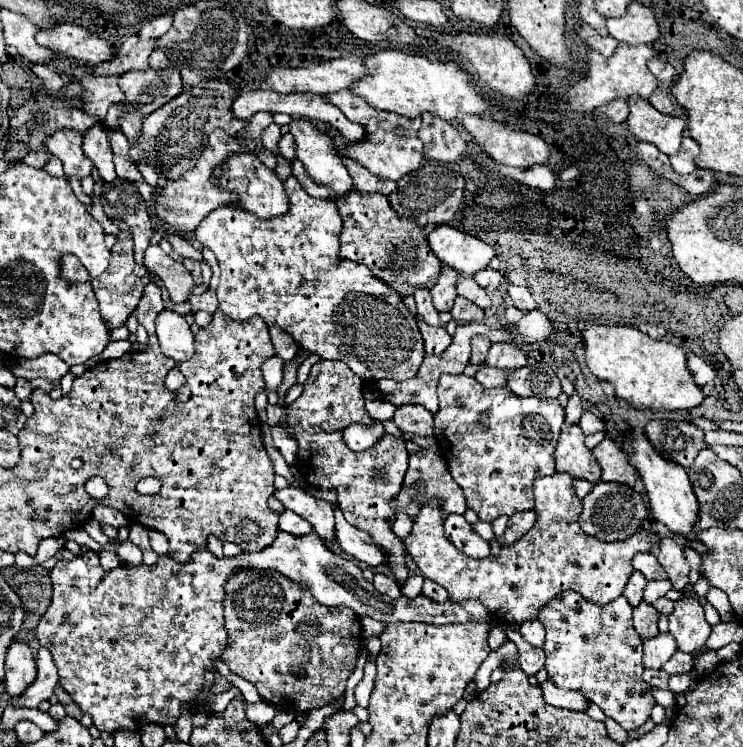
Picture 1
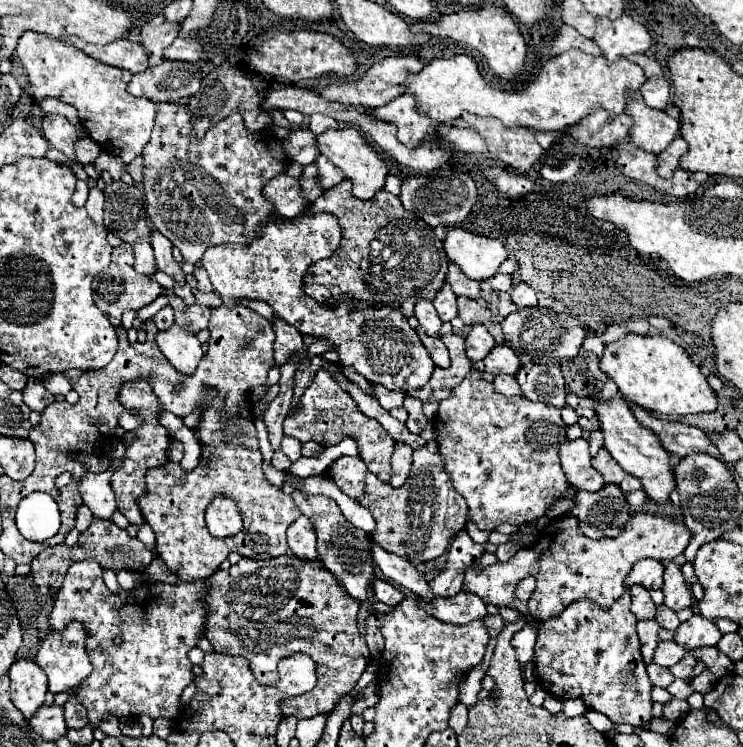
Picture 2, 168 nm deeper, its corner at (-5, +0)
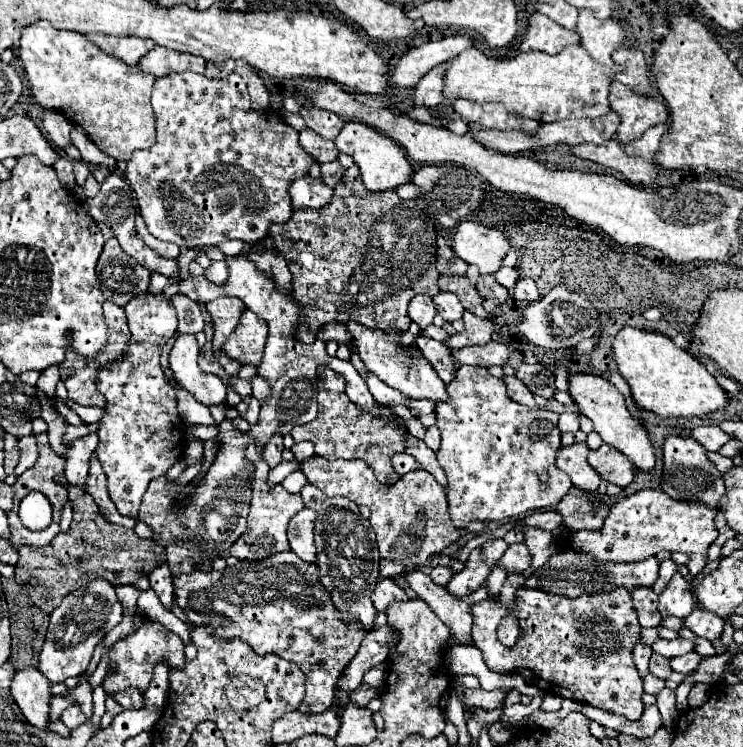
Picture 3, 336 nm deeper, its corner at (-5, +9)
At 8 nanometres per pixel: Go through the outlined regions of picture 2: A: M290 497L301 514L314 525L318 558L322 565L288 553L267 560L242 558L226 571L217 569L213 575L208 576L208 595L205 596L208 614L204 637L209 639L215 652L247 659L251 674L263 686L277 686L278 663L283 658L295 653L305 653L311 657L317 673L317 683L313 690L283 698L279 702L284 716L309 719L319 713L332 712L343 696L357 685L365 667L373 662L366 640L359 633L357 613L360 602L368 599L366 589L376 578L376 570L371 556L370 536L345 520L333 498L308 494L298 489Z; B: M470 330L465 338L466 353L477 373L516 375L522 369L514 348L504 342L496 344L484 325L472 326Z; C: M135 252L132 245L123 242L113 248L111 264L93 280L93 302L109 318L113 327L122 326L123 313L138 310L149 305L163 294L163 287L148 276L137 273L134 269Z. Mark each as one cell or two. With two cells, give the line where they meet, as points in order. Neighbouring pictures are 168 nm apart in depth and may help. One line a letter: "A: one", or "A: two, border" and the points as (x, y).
A: two, border (321, 565), (352, 598), (359, 602)
B: two, border (496, 344), (484, 357), (473, 363)
C: one

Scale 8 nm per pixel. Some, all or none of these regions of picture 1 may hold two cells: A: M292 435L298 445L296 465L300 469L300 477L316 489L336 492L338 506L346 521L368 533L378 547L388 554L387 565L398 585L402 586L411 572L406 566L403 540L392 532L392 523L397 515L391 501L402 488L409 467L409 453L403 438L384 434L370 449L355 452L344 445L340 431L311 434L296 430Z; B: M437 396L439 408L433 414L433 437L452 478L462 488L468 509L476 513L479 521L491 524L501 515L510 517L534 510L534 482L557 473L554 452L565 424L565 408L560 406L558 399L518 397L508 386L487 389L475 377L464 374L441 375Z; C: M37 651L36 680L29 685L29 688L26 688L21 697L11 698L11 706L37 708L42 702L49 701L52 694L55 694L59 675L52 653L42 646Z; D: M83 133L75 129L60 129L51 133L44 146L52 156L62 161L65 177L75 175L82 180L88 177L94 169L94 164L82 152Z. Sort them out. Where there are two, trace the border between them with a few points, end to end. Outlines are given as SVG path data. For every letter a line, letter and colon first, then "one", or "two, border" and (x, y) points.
A: one
B: one
C: one
D: one

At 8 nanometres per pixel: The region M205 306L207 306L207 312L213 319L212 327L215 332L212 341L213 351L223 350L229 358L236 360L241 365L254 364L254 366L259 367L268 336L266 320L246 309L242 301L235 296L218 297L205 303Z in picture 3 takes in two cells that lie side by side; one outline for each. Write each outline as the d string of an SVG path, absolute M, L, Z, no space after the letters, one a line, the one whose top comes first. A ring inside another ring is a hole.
M235 296L218 297L205 303L205 306L207 306L207 312L213 319L212 327L215 332L212 341L213 351L220 352L225 339L231 334L232 329L235 329L246 307Z
M245 309L235 329L227 336L222 346L223 352L241 365L258 366L264 354L268 324L254 312Z

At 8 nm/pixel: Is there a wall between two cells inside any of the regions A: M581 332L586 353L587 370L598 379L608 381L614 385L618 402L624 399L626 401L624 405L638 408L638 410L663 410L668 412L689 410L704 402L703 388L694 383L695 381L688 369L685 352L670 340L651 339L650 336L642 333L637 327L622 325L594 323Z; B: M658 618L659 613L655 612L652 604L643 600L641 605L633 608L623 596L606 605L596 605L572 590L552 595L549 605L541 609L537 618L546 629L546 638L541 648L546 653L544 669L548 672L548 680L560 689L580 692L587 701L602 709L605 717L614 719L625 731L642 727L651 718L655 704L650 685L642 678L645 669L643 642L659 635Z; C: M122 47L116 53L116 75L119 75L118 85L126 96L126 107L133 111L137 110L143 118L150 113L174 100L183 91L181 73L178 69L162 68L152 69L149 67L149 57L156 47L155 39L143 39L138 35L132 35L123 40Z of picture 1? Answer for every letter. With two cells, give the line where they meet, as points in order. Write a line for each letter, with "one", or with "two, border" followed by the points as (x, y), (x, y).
A: one
B: two, border (633, 608), (632, 626), (642, 642)
C: two, border (148, 66), (124, 72), (119, 76)

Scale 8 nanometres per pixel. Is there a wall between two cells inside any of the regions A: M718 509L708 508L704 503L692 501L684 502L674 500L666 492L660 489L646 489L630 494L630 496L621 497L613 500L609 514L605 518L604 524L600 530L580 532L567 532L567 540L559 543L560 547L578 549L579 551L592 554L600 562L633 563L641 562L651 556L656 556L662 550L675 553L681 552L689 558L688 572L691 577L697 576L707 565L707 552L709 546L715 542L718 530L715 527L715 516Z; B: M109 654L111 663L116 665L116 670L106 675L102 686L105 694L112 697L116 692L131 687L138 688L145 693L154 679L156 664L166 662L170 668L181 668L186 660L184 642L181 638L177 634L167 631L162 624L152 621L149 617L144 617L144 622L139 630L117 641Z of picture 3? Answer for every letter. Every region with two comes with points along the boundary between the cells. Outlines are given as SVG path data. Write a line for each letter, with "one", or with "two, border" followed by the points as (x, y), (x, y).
A: one
B: one

